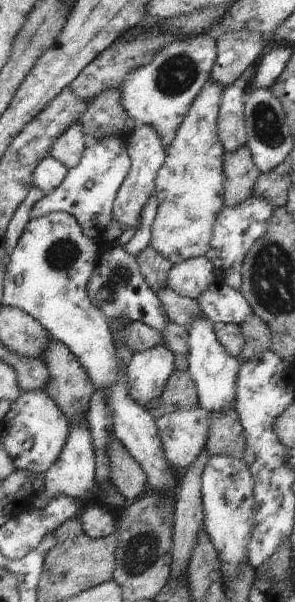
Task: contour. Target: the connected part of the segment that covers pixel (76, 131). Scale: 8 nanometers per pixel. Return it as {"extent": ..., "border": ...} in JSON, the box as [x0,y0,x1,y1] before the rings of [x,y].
{"extent":[50,121,88,169],"border":[[[77,121],[55,140],[50,155],[58,159],[65,167],[73,169],[79,165],[87,143],[88,139],[85,138],[82,123]]]}

